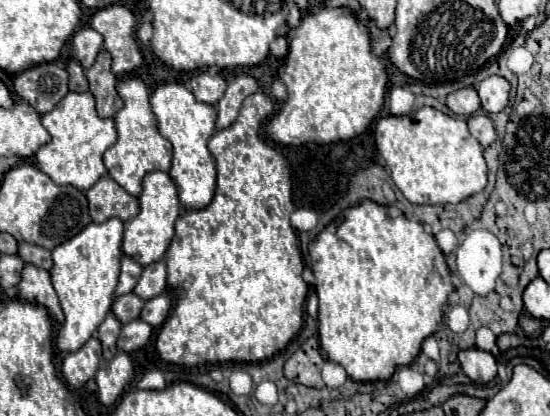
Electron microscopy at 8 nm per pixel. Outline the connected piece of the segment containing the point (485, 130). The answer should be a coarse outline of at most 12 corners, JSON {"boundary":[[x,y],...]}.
{"boundary":[[487,114],[469,118],[469,132],[483,148],[497,138],[495,124]]}

